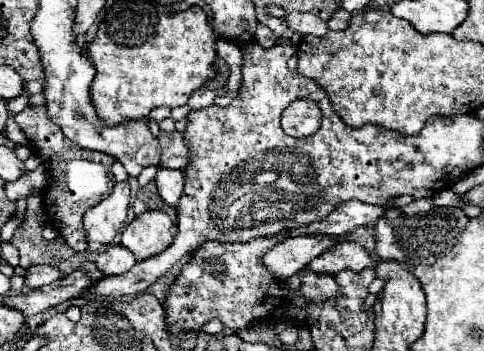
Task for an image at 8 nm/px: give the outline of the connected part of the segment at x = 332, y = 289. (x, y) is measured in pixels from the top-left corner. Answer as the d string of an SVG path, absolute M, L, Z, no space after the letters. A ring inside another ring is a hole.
M302 270L302 292L306 300L328 300L334 298L338 292L338 284L330 274L316 274L316 272L306 272Z

